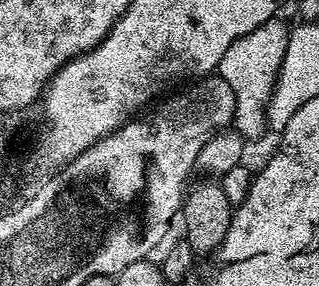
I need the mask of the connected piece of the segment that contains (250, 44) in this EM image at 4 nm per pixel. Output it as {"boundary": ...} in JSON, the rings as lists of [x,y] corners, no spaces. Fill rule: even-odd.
{"boundary":[[[279,17],[271,18],[254,32],[242,36],[226,48],[226,56],[222,56],[218,77],[230,84],[230,92],[234,92],[236,117],[234,129],[245,140],[260,138],[266,134],[268,124],[268,105],[270,96],[276,87],[276,81],[282,68],[282,60],[286,56],[286,44],[290,33],[289,27],[280,23]]]}

